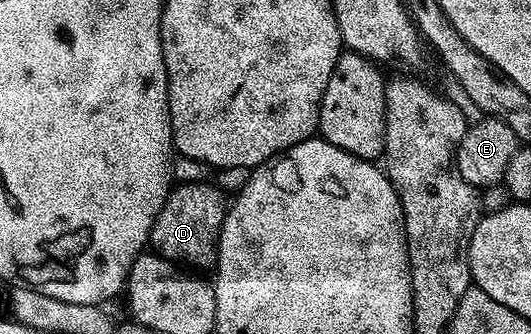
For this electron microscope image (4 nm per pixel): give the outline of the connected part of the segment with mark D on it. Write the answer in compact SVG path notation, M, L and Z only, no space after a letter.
M207 181L182 182L170 190L149 236L150 248L157 256L193 269L210 270L216 266L217 243L228 206L227 197L225 201L224 195L209 184Z

